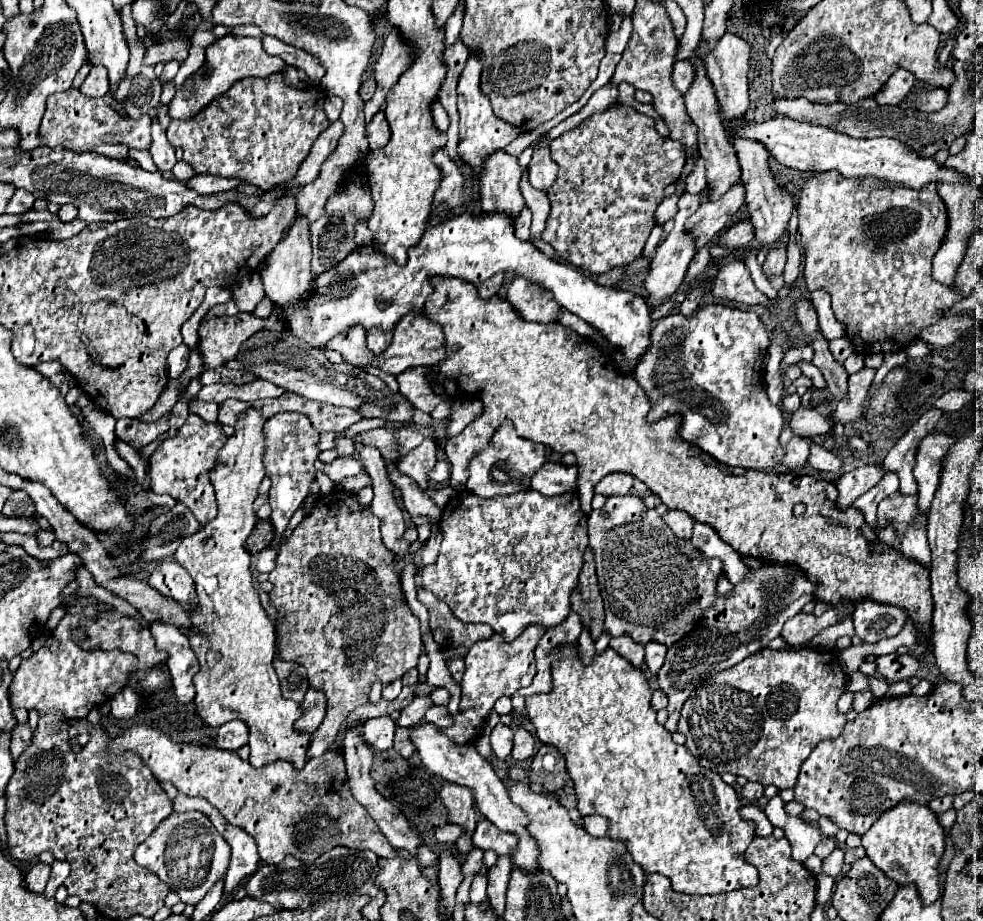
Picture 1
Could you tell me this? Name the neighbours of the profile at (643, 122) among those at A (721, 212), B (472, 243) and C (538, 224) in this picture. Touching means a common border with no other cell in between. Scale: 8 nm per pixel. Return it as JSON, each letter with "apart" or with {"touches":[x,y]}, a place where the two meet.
{"A":"apart","B":{"touches":[578,268]},"C":{"touches":[545,224]}}

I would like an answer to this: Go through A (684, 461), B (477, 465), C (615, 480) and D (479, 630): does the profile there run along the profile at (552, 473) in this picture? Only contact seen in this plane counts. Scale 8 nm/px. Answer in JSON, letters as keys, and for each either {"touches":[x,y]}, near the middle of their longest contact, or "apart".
{"A":{"touches":[578,476]},"B":{"touches":[535,473]},"C":"apart","D":"apart"}

